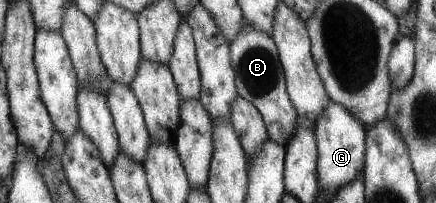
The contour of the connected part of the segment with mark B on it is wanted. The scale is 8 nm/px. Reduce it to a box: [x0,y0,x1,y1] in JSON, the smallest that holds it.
[229,20,296,146]

